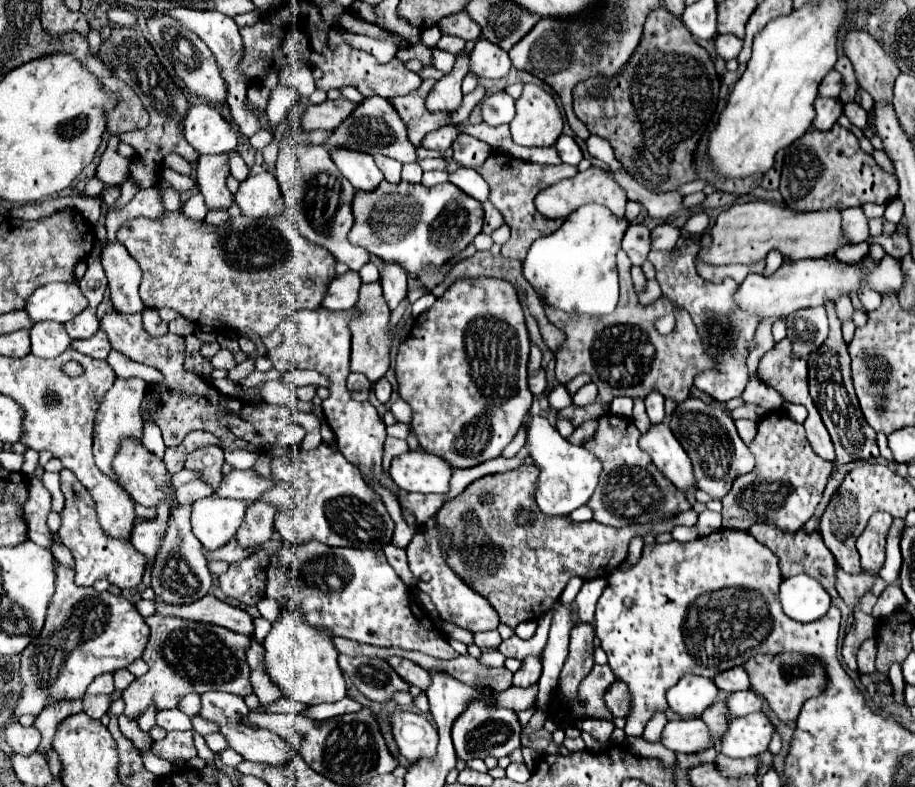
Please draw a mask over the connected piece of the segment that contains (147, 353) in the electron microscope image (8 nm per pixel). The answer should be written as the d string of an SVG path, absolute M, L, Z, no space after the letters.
M110 311L102 321L100 329L108 335L112 347L130 357L132 361L146 363L156 367L164 379L158 385L148 385L148 393L142 399L142 417L152 419L160 431L166 447L180 445L184 437L194 431L210 431L220 439L222 451L236 451L246 449L250 453L256 451L272 451L278 447L280 435L292 425L292 413L290 407L284 405L270 405L270 403L242 403L234 397L224 397L216 387L210 387L204 379L186 373L184 371L184 337L166 333L164 337L150 337L142 325L140 313L136 315L122 315L116 311Z

